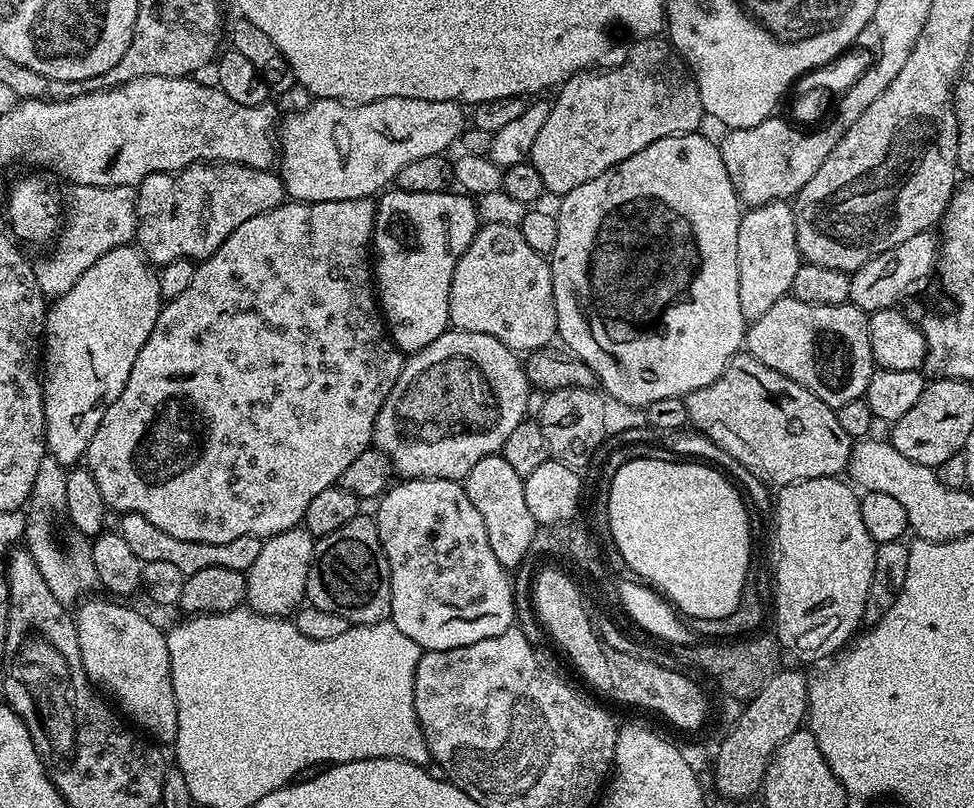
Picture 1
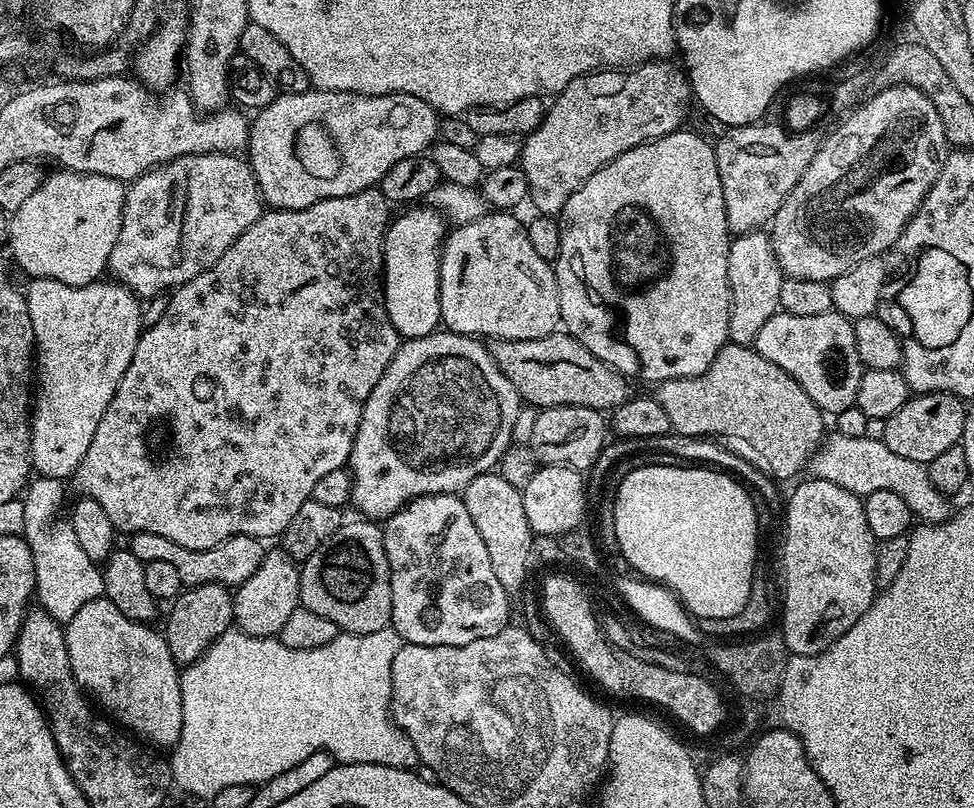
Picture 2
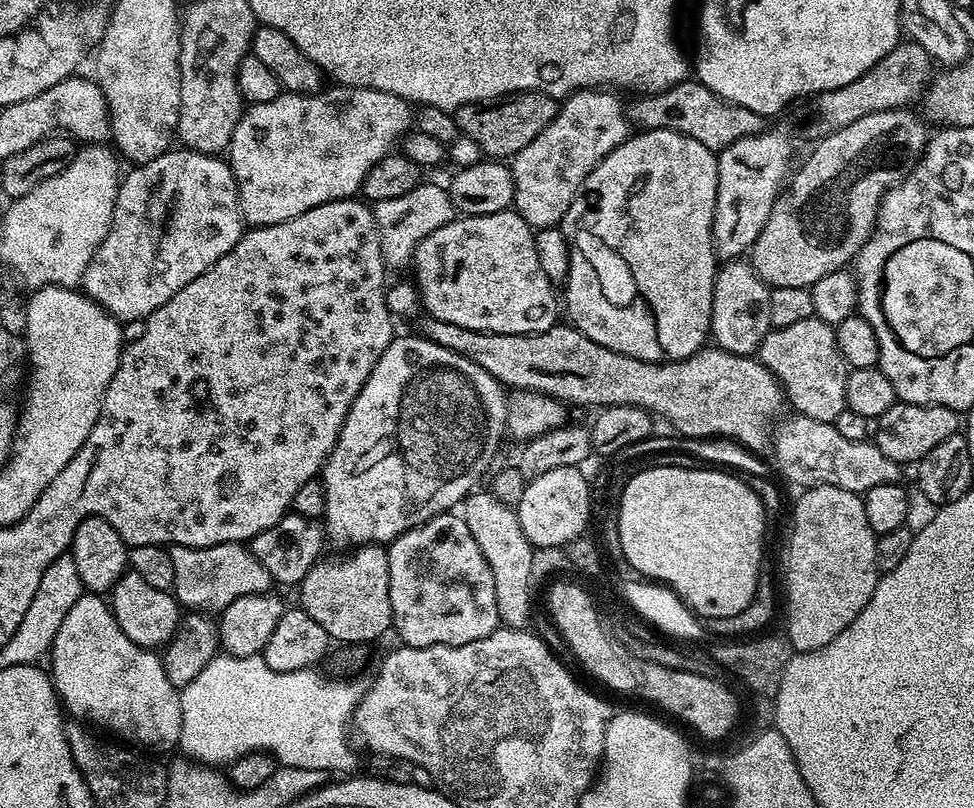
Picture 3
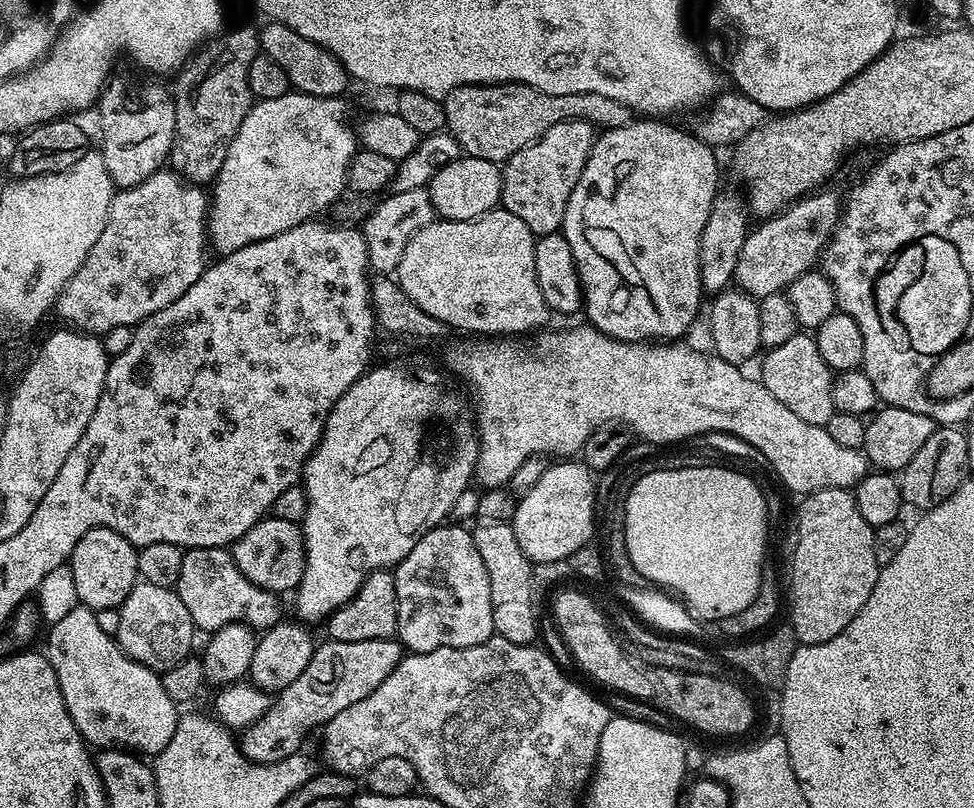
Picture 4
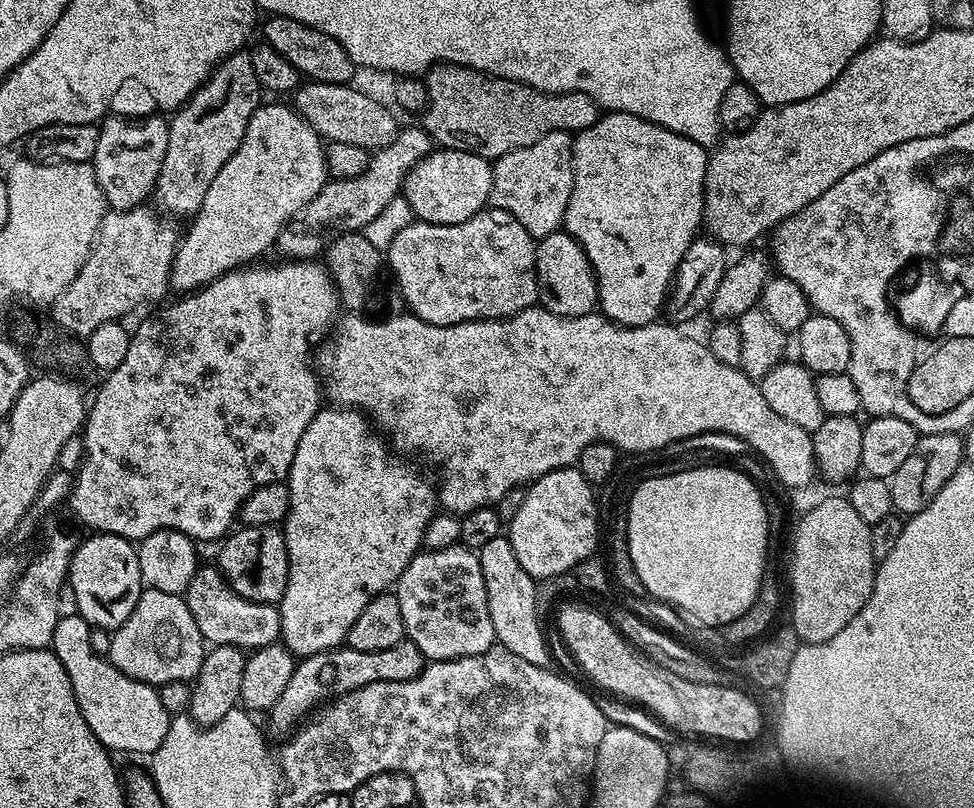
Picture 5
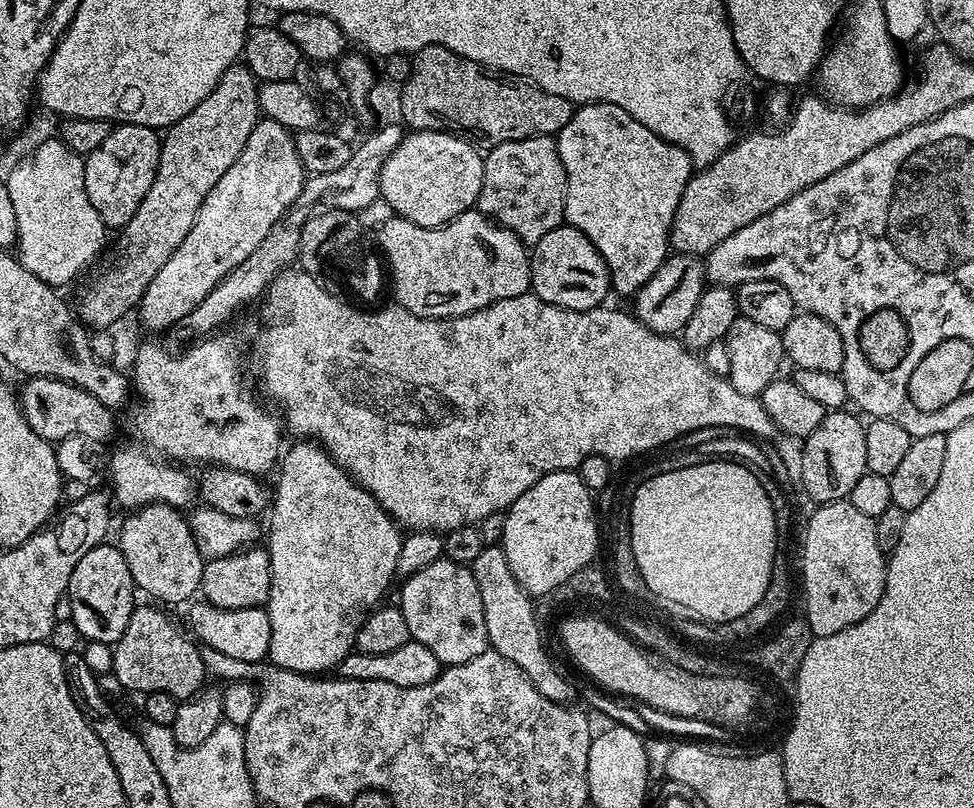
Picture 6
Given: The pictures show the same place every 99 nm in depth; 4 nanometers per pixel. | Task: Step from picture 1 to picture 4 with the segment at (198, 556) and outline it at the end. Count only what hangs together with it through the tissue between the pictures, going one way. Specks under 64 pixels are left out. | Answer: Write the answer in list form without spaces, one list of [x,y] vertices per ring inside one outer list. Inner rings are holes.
[[[228,548],[187,549],[182,558],[182,571],[178,573],[178,582],[174,590],[178,594],[178,598],[182,598],[182,606],[186,606],[186,610],[190,610],[193,624],[204,634],[217,632],[222,626],[231,624],[244,624],[253,630],[267,630],[280,623],[282,619],[281,597],[262,586],[254,586],[254,582],[250,582],[250,578],[246,578],[246,574],[242,574],[242,570],[238,570]]]

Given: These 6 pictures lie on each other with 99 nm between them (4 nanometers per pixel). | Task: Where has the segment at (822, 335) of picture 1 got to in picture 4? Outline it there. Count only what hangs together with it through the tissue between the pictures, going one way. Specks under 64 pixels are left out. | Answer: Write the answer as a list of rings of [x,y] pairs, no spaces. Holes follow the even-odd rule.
[[[797,331],[796,335],[786,338],[782,346],[774,346],[763,353],[759,361],[758,379],[782,406],[787,406],[793,414],[798,414],[802,422],[810,422],[826,426],[837,411],[832,397],[833,370],[826,362],[822,362],[822,354],[818,354],[815,335],[807,331]]]

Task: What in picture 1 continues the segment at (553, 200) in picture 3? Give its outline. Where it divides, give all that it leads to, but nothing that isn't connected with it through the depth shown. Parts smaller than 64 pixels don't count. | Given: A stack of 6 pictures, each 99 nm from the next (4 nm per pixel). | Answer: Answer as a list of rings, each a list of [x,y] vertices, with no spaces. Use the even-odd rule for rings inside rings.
[[[640,38],[633,44],[636,45],[629,50],[628,57],[617,68],[608,68],[605,72],[596,72],[597,70],[575,72],[571,78],[559,85],[558,91],[555,93],[555,95],[557,94],[556,100],[551,101],[549,117],[546,118],[542,130],[538,133],[538,138],[534,141],[530,157],[530,163],[534,166],[534,170],[538,170],[538,174],[542,177],[545,193],[551,194],[553,192],[556,198],[563,198],[567,192],[574,190],[574,186],[582,186],[582,182],[590,182],[590,178],[598,178],[598,174],[618,166],[618,162],[630,158],[630,154],[638,154],[638,150],[646,150],[646,146],[650,146],[650,142],[658,142],[658,138],[685,136],[687,132],[697,131],[701,127],[699,124],[706,120],[706,113],[702,106],[702,98],[698,94],[696,79],[688,71],[687,64],[684,63],[683,58],[678,55],[671,43],[664,38]]]

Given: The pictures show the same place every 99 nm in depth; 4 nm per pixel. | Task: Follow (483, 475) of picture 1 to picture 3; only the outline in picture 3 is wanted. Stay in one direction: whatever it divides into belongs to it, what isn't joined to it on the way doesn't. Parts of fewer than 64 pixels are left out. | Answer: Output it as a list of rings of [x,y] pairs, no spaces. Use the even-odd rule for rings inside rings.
[[[473,490],[462,501],[462,515],[466,526],[470,526],[470,534],[474,542],[478,542],[478,550],[482,550],[482,558],[490,566],[490,574],[494,574],[494,599],[498,602],[500,623],[506,628],[527,629],[530,604],[534,601],[534,581],[531,578],[530,542],[526,534],[522,534],[522,522],[518,522],[515,507],[502,502],[490,490]]]

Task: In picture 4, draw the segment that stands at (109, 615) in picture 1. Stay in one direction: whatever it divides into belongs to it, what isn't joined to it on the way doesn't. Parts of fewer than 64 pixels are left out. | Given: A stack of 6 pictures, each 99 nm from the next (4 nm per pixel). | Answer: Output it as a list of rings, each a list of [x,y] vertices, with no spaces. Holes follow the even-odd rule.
[[[77,606],[48,628],[46,655],[50,666],[54,666],[54,674],[58,674],[58,686],[62,690],[66,710],[70,710],[70,718],[74,718],[74,726],[78,726],[80,735],[89,745],[97,744],[97,749],[115,746],[137,754],[160,752],[166,742],[174,738],[178,705],[172,701],[170,694],[166,694],[166,690],[162,690],[161,673],[134,662],[134,658],[120,649],[115,635],[100,625],[100,620],[101,617],[92,609]]]

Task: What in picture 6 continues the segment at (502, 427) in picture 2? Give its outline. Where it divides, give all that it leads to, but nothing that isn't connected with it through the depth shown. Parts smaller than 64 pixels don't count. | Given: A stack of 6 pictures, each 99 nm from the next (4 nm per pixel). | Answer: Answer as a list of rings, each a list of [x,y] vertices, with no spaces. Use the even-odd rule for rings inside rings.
[[[300,438],[295,441],[292,449],[285,451],[282,463],[279,465],[280,481],[274,484],[274,495],[267,513],[268,520],[268,557],[270,558],[270,570],[272,571],[272,585],[270,586],[270,598],[266,605],[270,618],[270,646],[267,659],[280,668],[291,672],[303,672],[305,674],[328,674],[331,670],[339,669],[340,663],[347,658],[356,646],[356,635],[362,626],[362,622],[373,608],[381,603],[384,591],[392,584],[392,579],[397,579],[396,567],[398,556],[404,542],[402,529],[373,496],[362,485],[357,484],[351,476],[345,472],[342,466],[334,462],[334,458],[319,443],[308,438]]]

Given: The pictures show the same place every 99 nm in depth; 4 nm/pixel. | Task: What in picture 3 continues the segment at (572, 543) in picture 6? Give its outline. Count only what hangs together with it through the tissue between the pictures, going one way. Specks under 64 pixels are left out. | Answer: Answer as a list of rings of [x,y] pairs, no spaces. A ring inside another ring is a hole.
[[[560,469],[546,470],[546,474],[525,483],[522,498],[514,507],[518,522],[522,522],[522,534],[526,534],[528,540],[537,540],[542,547],[560,544],[560,540],[568,540],[576,536],[576,532],[586,530],[585,517],[593,508],[589,477]]]

